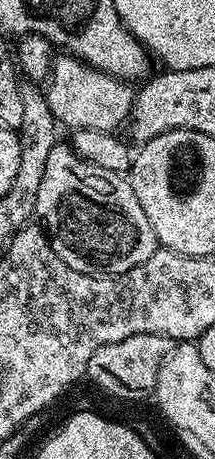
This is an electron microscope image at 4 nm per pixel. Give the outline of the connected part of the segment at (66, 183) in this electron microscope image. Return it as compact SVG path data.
M63 141L56 142L53 153L49 153L49 161L45 161L45 174L41 176L35 215L45 228L57 257L61 257L69 269L81 273L120 275L133 269L133 265L144 263L157 249L149 217L145 217L145 209L141 209L141 201L137 201L137 193L133 193L130 178L85 161Z

